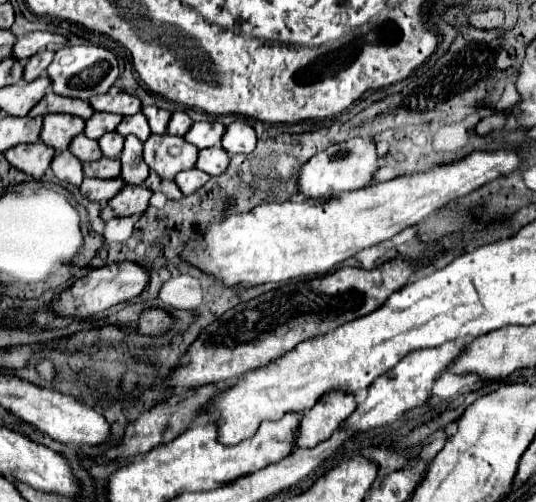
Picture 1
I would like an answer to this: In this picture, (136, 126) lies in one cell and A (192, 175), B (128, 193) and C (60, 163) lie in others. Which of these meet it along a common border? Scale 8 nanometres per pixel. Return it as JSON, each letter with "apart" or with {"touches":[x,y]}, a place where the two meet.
{"A":"apart","B":"apart","C":"apart"}

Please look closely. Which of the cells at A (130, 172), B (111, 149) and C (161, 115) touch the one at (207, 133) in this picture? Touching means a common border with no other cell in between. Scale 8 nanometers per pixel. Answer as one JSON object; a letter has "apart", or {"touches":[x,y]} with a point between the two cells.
{"A":"apart","B":"apart","C":"apart"}

